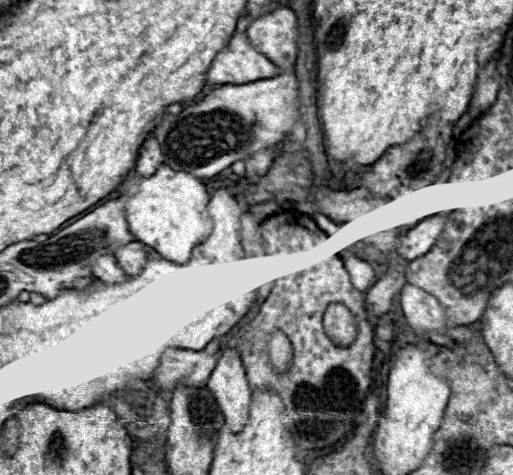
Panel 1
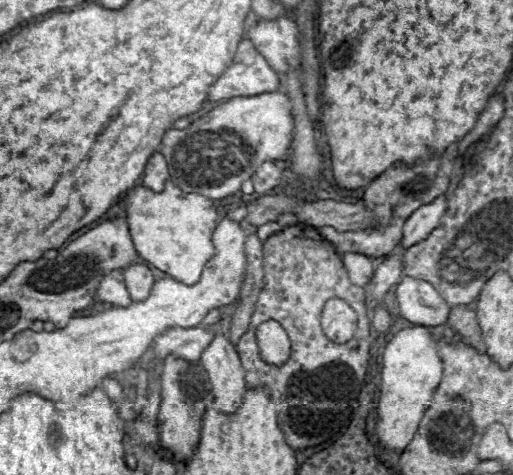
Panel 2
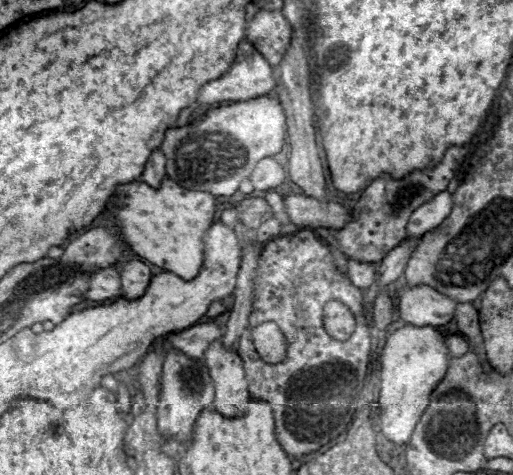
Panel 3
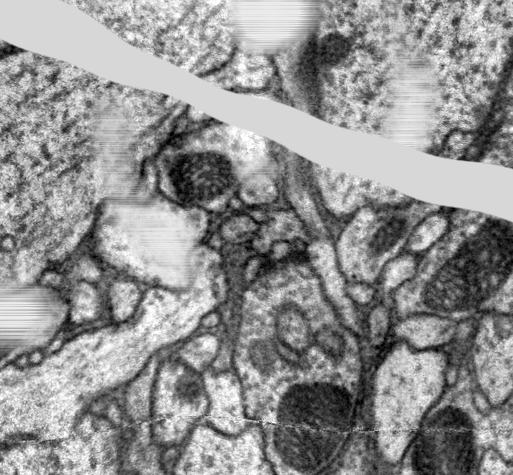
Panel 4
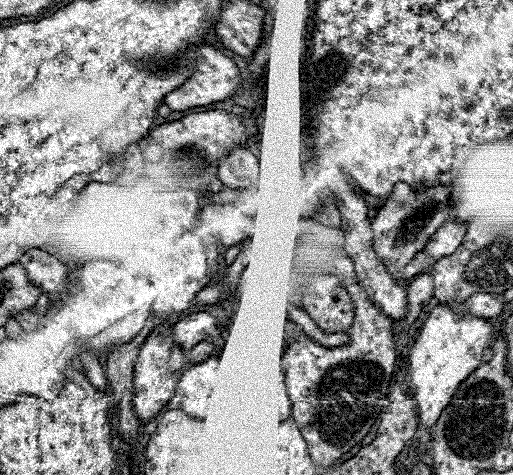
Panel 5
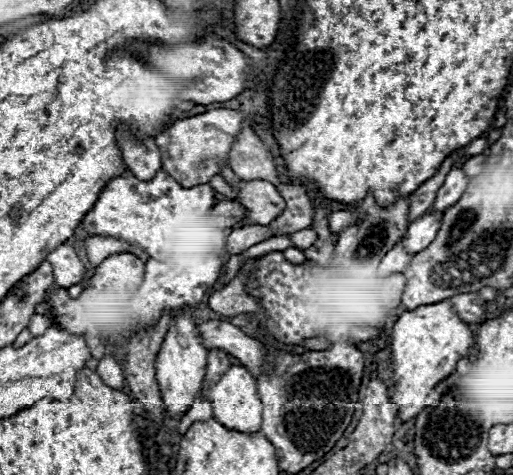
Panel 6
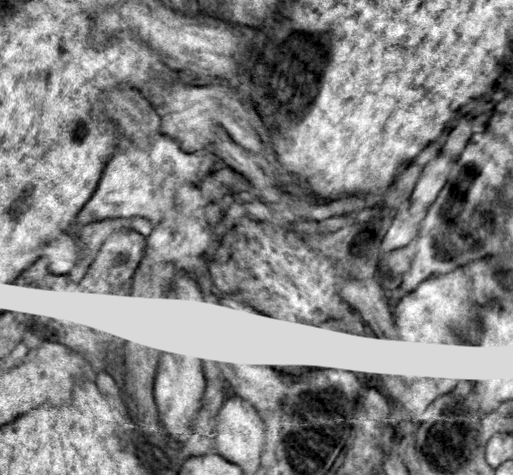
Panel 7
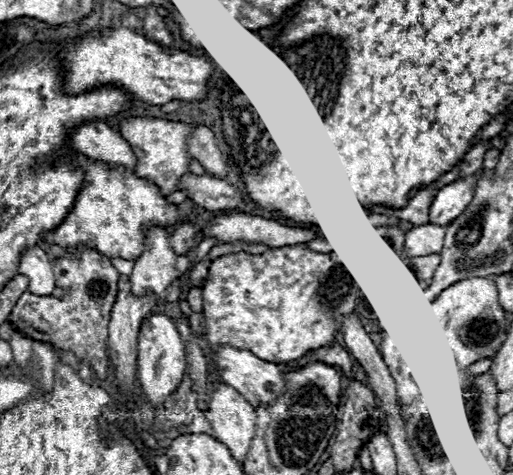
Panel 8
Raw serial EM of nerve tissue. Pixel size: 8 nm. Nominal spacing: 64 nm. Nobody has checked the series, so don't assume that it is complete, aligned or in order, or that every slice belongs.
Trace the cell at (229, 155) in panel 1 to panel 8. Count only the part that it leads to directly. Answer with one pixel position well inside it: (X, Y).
(162, 157)

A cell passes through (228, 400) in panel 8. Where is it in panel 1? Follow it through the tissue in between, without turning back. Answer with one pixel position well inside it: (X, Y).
(228, 381)

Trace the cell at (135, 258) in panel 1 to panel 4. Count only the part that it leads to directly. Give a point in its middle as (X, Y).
(123, 296)

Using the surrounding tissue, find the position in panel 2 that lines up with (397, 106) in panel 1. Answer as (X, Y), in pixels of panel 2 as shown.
(404, 122)

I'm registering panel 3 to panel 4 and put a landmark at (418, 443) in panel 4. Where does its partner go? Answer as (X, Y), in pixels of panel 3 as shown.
(427, 417)

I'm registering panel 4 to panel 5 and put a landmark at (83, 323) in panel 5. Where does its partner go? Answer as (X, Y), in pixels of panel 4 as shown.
(95, 358)

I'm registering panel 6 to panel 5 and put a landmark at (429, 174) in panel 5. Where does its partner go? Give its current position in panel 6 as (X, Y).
(398, 177)

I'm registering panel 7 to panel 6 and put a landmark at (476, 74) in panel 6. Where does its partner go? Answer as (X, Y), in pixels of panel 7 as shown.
(478, 42)

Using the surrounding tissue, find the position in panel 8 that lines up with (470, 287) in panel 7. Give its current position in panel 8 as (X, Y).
(494, 294)

